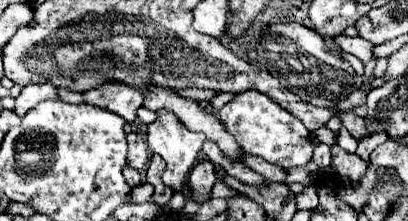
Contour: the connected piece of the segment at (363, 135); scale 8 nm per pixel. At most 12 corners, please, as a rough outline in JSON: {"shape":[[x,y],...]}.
{"shape":[[341,113],[345,129],[355,139],[369,139],[365,119]]}

